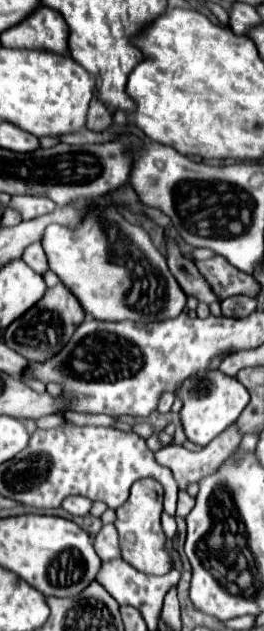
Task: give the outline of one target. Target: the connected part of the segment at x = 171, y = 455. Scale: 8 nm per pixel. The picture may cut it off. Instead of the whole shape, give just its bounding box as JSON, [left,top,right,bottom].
[155,421,243,491]

